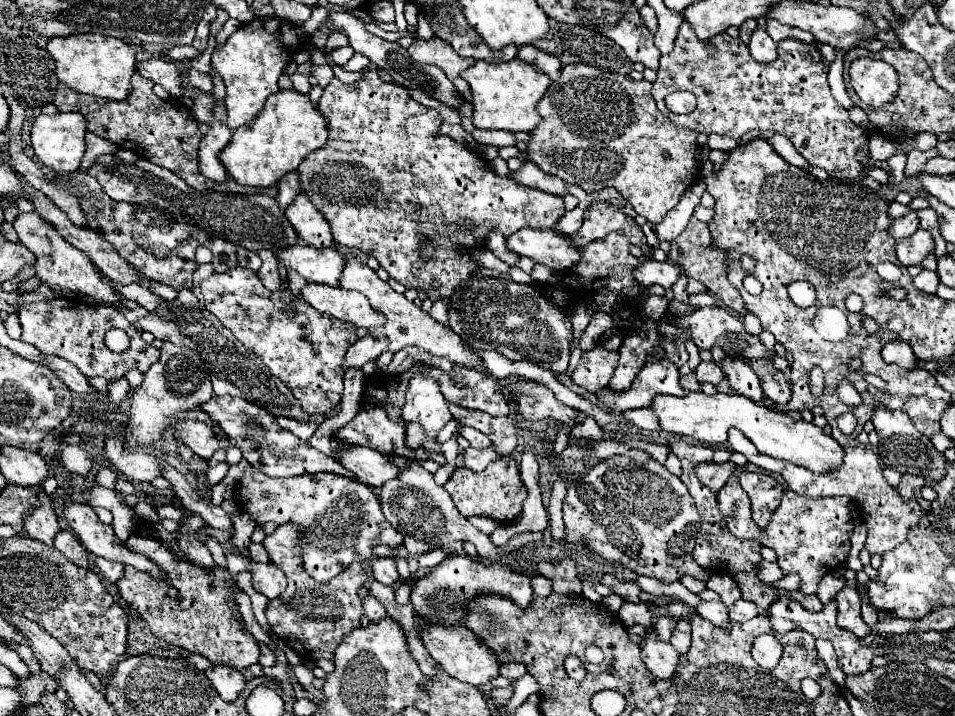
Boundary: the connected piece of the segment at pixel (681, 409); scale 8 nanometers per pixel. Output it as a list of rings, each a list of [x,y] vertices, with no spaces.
[[[697,391],[687,393],[683,397],[675,395],[655,395],[651,403],[651,411],[657,415],[659,427],[667,433],[687,435],[701,443],[713,445],[723,443],[727,439],[727,431],[731,427],[739,429],[745,437],[749,437],[755,447],[771,457],[791,461],[795,465],[807,467],[813,473],[833,473],[843,467],[845,447],[841,447],[829,433],[825,433],[815,423],[793,421],[789,415],[773,411],[765,405],[757,405],[741,395],[725,395],[717,393],[713,397]]]

